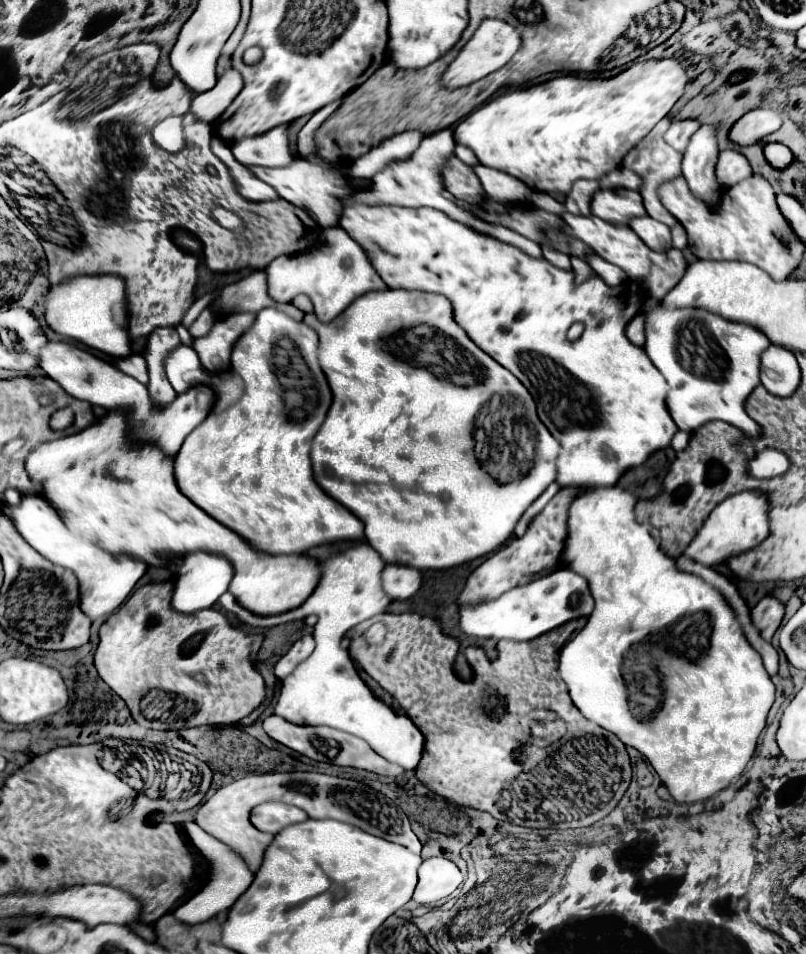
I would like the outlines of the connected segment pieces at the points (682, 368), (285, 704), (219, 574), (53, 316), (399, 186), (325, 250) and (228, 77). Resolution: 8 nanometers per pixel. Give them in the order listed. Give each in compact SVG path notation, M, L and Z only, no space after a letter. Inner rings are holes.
M645 297L639 313L645 315L647 355L669 385L667 409L675 425L683 431L695 431L707 421L721 419L757 437L759 427L747 419L743 403L761 383L757 363L761 353L771 345L767 343L767 335L755 331L755 327L719 319L719 315L711 315L709 311L663 307L661 299L651 297Z
M359 543L357 547L351 547L331 559L321 561L321 577L315 593L309 595L303 605L281 613L283 621L295 621L311 613L319 615L319 621L315 625L317 647L311 657L299 663L299 667L295 667L295 671L283 681L275 715L281 715L295 725L327 725L351 733L367 741L373 751L377 751L391 763L397 763L403 769L415 769L425 747L423 733L409 717L397 717L385 703L373 697L369 687L359 677L349 653L341 649L341 639L347 629L369 619L371 615L383 613L391 603L391 599L383 593L379 581L383 565L385 563L371 549L369 543Z
M195 553L187 555L183 559L183 565L179 567L179 573L175 577L175 595L173 595L173 607L181 613L195 613L199 609L211 607L229 587L231 583L231 563L223 559L223 555L207 555L207 553Z
M79 275L51 285L45 295L45 325L109 357L129 357L129 311L123 279L117 275Z
M441 129L437 133L427 135L419 149L403 161L391 161L383 171L379 171L373 177L373 187L365 191L355 191L353 197L347 201L349 205L353 203L369 203L369 205L401 205L401 207L429 207L445 213L453 221L461 221L461 211L451 205L451 201L443 199L443 187L439 181L439 167L443 167L445 157L453 155L455 149L455 139L451 135L451 129Z
M341 227L327 229L323 243L325 245L311 247L305 253L297 253L293 257L279 257L271 261L265 271L269 277L269 297L275 303L291 303L297 295L307 295L313 303L313 315L317 317L317 321L329 323L337 315L341 315L345 307L359 295L375 289L385 289L385 285L371 267L363 249Z
M227 69L217 79L217 85L211 91L195 97L193 105L195 105L197 115L205 121L217 119L231 105L231 101L239 95L241 89L243 89L241 73L235 71L235 69Z

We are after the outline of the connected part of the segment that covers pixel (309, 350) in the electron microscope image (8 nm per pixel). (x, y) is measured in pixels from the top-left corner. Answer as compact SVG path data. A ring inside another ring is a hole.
M267 307L263 311L257 313L257 319L253 323L253 327L237 341L235 349L233 349L233 371L237 369L239 377L245 381L245 393L243 397L227 407L225 411L211 411L211 415L199 425L195 427L195 431L191 431L191 435L183 441L181 451L175 459L175 481L179 491L183 491L183 495L187 495L187 499L191 499L193 503L199 503L199 507L203 507L203 511L207 511L207 515L215 515L215 519L219 519L219 523L223 523L225 527L231 527L231 531L235 531L241 539L247 539L247 543L251 543L251 547L255 547L255 551L263 551L267 555L291 555L291 553L305 553L311 547L323 545L323 543L333 543L333 541L343 541L343 539L351 539L351 541L359 541L363 539L363 523L341 503L337 503L335 499L331 499L315 481L313 481L313 471L311 471L311 461L309 461L309 449L311 449L311 439L315 437L315 433L319 431L321 423L325 421L327 409L331 405L331 389L327 385L327 379L319 367L317 361L317 333L315 329L311 329L307 323L303 321L293 321L289 315L285 315L283 311L277 311L277 307Z

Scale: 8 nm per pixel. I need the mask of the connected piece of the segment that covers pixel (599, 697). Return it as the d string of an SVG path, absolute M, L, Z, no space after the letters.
M595 487L587 495L581 495L579 499L575 499L569 509L569 537L567 537L567 545L563 551L563 561L565 561L565 567L577 571L579 575L585 575L585 579L589 581L591 595L595 599L595 611L591 613L587 625L577 633L577 637L573 637L561 649L559 673L569 689L569 695L573 699L575 707L585 715L585 719L615 733L625 745L635 747L639 753L643 753L675 801L695 803L695 801L709 799L715 793L723 791L733 779L737 779L743 773L745 765L749 763L751 755L755 753L757 739L759 739L761 731L765 729L767 715L775 701L777 689L775 689L771 677L767 675L767 669L763 667L763 659L759 659L759 653L747 643L747 639L743 639L743 631L739 631L739 621L735 617L735 611L731 611L731 607L727 607L727 603L723 603L723 595L719 595L719 591L715 591L715 587L707 587L707 583L703 583L703 579L699 579L697 575L687 575L685 571L679 571L675 567L675 561L661 551L659 543L647 533L647 529L643 529L633 519L635 503L637 501L631 499L627 495L627 491L623 491L623 489Z

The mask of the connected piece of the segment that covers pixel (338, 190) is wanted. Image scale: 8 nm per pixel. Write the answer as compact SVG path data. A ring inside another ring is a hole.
M294 161L282 168L246 168L259 179L263 179L265 183L269 183L271 187L275 187L275 191L281 199L287 199L287 203L291 203L295 207L303 207L307 213L311 213L321 227L339 227L341 225L341 217L343 217L343 209L345 209L341 199L351 197L351 191L353 191L341 173L335 173L331 169L325 169L321 165L307 163L307 161Z

